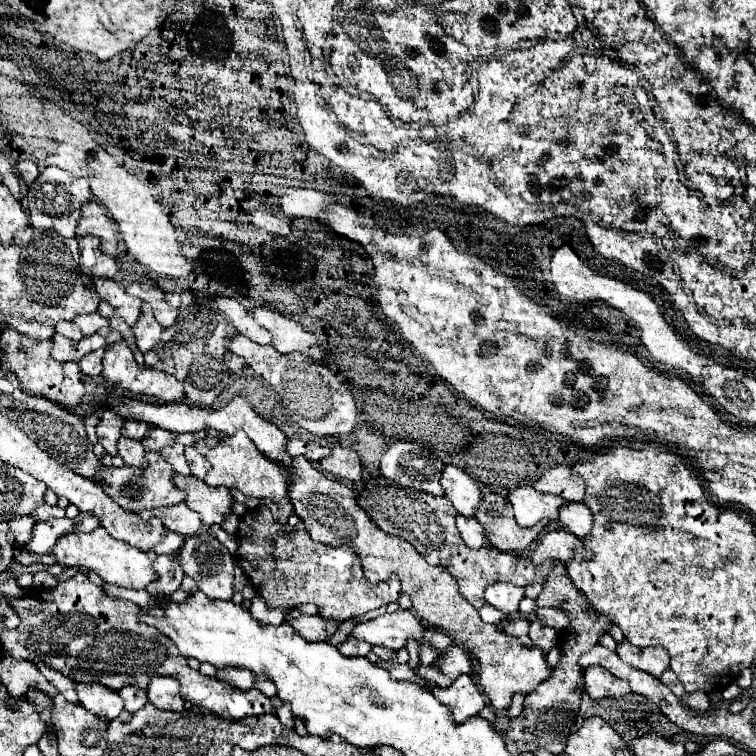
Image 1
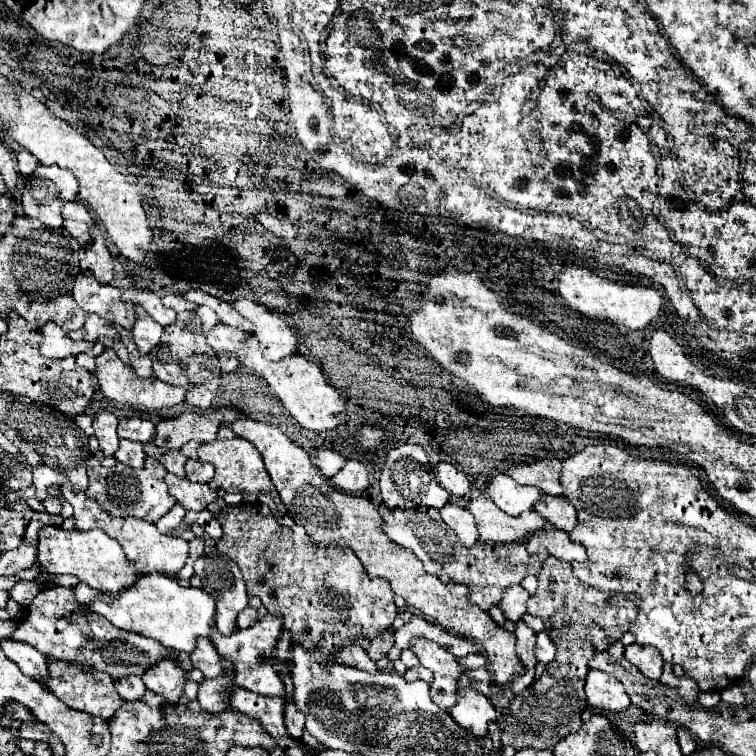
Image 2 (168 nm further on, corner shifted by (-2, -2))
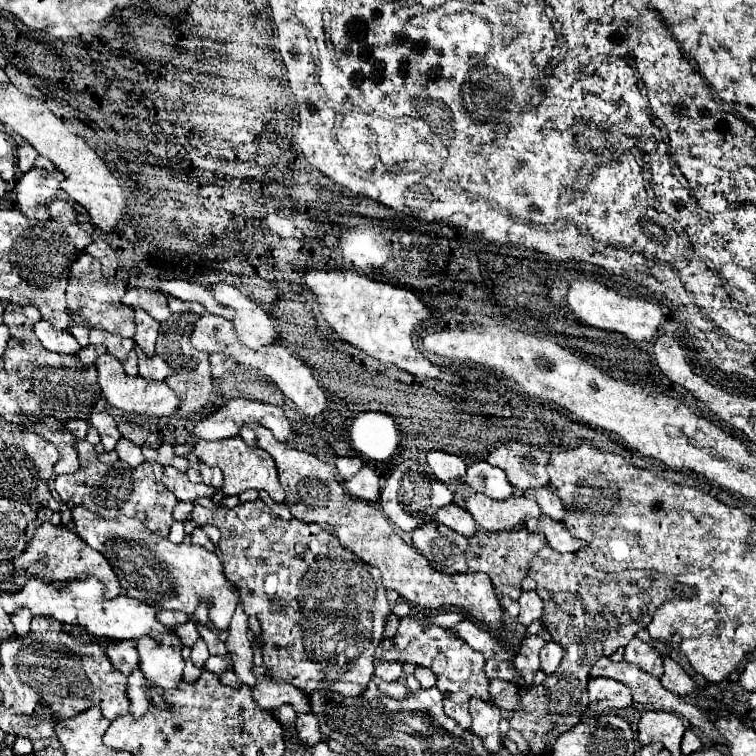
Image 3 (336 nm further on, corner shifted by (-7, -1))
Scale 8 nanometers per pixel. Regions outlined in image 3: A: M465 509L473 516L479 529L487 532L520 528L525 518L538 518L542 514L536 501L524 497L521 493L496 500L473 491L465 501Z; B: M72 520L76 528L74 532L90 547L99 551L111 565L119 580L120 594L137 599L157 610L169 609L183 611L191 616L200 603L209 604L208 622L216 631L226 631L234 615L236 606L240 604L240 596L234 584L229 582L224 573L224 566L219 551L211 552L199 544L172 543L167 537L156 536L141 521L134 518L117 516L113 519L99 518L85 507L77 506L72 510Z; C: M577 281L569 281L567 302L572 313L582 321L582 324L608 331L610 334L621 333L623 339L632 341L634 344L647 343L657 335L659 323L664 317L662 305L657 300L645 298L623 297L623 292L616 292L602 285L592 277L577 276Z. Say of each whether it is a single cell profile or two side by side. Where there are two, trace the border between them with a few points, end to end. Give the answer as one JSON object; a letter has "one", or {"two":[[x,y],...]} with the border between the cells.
{"A":"one","B":"one","C":"one"}

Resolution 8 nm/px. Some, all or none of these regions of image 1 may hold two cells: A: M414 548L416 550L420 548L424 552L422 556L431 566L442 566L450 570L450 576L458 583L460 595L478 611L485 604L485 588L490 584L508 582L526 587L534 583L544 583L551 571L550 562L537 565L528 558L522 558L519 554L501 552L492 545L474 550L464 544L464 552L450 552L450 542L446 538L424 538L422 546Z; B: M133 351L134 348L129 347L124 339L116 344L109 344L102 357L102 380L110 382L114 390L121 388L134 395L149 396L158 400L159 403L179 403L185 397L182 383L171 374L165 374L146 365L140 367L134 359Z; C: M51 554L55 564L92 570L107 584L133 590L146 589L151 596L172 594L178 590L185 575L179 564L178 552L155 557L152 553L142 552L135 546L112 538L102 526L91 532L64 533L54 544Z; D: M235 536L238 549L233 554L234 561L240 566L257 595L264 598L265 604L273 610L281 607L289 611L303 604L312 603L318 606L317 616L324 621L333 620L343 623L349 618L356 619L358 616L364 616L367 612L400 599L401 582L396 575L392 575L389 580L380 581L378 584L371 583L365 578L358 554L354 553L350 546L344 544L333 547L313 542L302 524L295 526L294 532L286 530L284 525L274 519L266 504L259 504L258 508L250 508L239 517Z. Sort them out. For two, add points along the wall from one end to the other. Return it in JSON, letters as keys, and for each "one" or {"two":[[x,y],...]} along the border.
{"A":"one","B":"one","C":{"two":[[154,556],[151,564],[156,576],[146,588]]},"D":"one"}

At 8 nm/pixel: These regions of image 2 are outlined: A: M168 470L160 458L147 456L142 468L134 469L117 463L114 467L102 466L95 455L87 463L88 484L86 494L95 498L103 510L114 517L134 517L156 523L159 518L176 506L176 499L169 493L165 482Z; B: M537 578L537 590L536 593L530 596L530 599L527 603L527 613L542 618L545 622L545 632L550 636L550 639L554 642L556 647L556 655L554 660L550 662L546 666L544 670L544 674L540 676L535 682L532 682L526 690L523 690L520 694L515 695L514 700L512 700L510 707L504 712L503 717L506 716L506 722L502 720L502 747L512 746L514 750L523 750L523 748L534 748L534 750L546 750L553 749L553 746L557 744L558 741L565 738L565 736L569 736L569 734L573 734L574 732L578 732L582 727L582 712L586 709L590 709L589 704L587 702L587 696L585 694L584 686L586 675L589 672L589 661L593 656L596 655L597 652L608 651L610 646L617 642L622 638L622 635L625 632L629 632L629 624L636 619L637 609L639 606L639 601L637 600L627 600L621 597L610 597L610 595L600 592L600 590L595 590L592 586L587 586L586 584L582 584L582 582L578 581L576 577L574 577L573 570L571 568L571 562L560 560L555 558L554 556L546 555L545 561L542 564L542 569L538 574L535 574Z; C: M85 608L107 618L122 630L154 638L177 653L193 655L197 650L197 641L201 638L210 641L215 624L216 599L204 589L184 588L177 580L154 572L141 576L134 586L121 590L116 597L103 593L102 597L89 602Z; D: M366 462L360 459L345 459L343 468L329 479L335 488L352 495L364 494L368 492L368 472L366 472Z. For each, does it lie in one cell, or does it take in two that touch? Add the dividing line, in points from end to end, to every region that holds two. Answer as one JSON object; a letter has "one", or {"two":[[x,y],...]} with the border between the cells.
{"A":"one","B":"one","C":"one","D":"one"}

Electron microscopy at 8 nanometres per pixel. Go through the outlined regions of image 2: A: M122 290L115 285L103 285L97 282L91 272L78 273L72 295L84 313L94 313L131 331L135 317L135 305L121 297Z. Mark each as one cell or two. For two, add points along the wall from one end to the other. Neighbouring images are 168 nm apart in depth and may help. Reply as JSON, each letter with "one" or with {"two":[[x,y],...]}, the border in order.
{"A":"one"}

